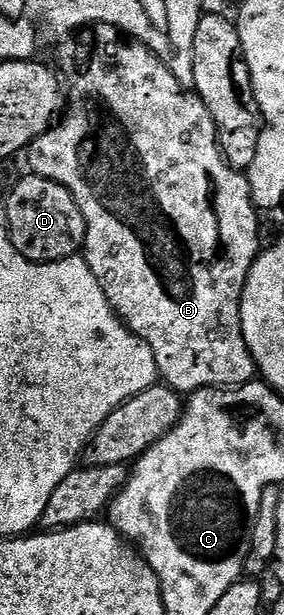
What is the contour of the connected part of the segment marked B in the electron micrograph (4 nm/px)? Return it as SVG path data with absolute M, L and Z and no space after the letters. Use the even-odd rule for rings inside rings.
M110 24L86 26L74 36L77 36L74 40L65 40L58 46L57 64L55 63L56 71L68 85L67 114L62 115L52 128L48 128L29 145L28 171L34 176L59 182L67 190L71 190L75 202L79 202L79 210L83 210L85 219L83 258L91 274L95 274L99 286L103 286L103 294L107 294L117 315L138 338L151 346L151 354L155 354L157 363L157 375L164 383L182 394L192 394L201 388L236 388L250 383L258 375L258 371L257 363L253 361L251 350L243 338L241 295L247 274L262 251L263 243L261 244L261 224L257 221L259 209L253 205L248 175L232 168L225 160L211 110L207 110L196 91L184 88L177 81L175 74L171 74L169 67L153 53L152 48Z

